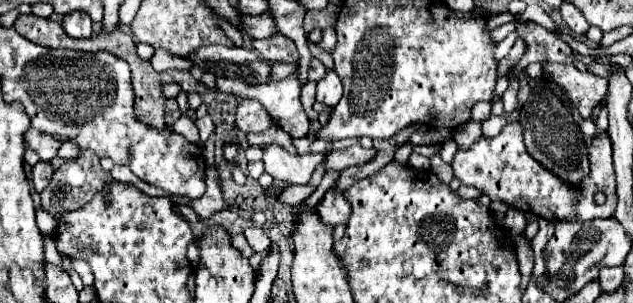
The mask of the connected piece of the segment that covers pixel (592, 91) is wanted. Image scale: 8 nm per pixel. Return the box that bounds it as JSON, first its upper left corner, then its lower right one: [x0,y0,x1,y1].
[544,63,608,119]

